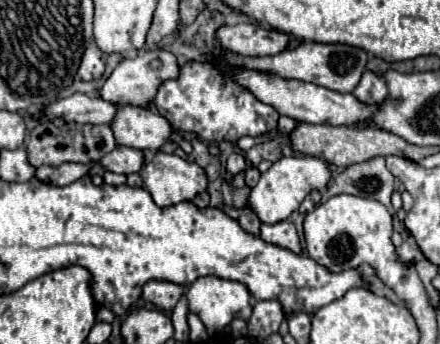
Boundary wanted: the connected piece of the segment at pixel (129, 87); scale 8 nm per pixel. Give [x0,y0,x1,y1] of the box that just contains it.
[99,48,179,108]

